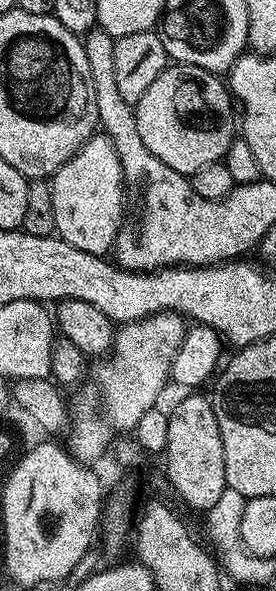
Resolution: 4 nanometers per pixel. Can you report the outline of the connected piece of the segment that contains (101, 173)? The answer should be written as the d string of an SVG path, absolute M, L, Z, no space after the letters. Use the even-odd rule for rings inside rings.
M103 133L93 134L50 176L50 201L54 201L56 235L82 253L107 256L115 248L116 234L124 220L124 178L118 153Z

